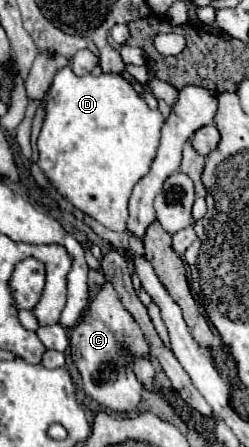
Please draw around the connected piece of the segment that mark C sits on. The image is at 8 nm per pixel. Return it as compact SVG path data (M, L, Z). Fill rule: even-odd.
M109 281L103 283L97 297L91 301L85 317L71 329L71 359L83 377L83 391L99 405L117 413L131 413L141 401L141 383L133 373L133 355L149 357L151 347L133 315L123 307L117 291Z

